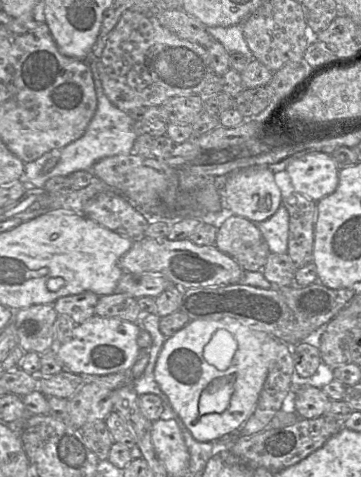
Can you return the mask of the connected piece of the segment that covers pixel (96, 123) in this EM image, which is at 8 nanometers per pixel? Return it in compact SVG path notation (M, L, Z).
M91 54L90 68L97 95L97 108L85 133L77 140L62 149L55 166L45 176L45 181L51 177L67 176L76 171L91 171L92 166L99 160L116 155L128 155L136 138L135 121L129 112L122 111L114 106L106 97L99 73L99 58Z

